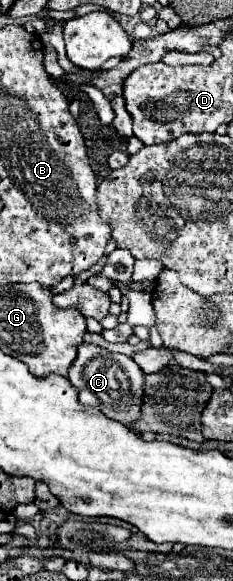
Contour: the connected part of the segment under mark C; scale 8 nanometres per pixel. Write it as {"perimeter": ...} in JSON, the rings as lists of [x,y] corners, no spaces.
{"perimeter":[[[82,342],[78,346],[78,356],[74,358],[74,364],[68,370],[68,380],[78,388],[78,400],[82,404],[96,406],[100,408],[102,414],[122,424],[138,420],[142,404],[144,372],[142,368],[136,366],[136,362],[130,356]]]}

